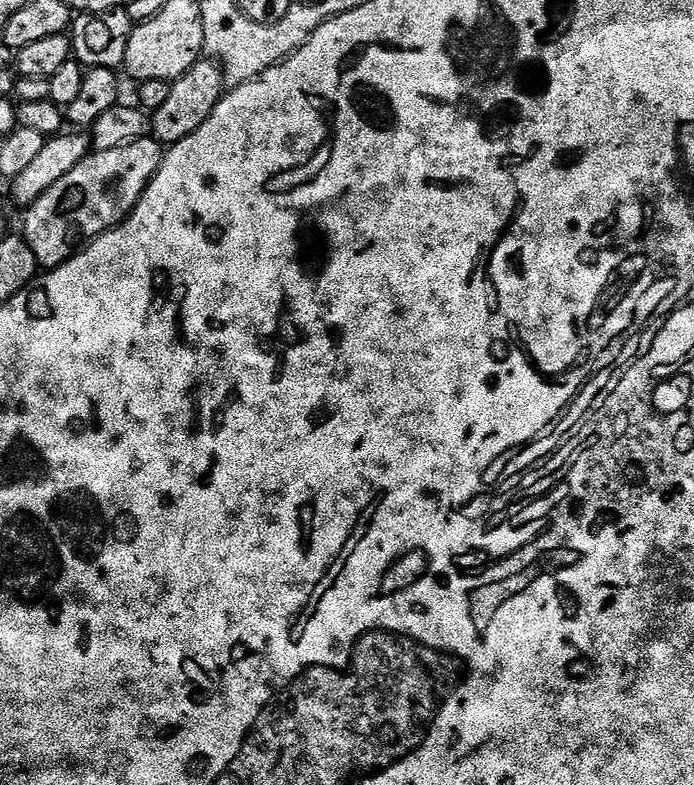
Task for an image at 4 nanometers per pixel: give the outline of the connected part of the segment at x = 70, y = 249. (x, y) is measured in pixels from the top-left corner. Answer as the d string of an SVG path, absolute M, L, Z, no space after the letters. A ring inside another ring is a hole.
M135 140L118 150L89 152L66 178L54 182L38 202L27 209L22 235L41 269L51 270L64 264L98 236L119 226L136 208L149 182L160 169L165 149L159 140Z

